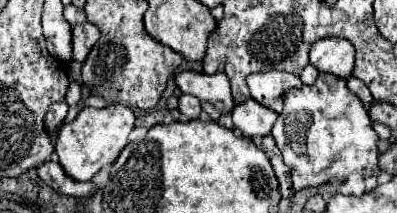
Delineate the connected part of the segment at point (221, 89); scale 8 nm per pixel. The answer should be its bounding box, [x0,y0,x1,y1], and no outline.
[175,71,235,121]

